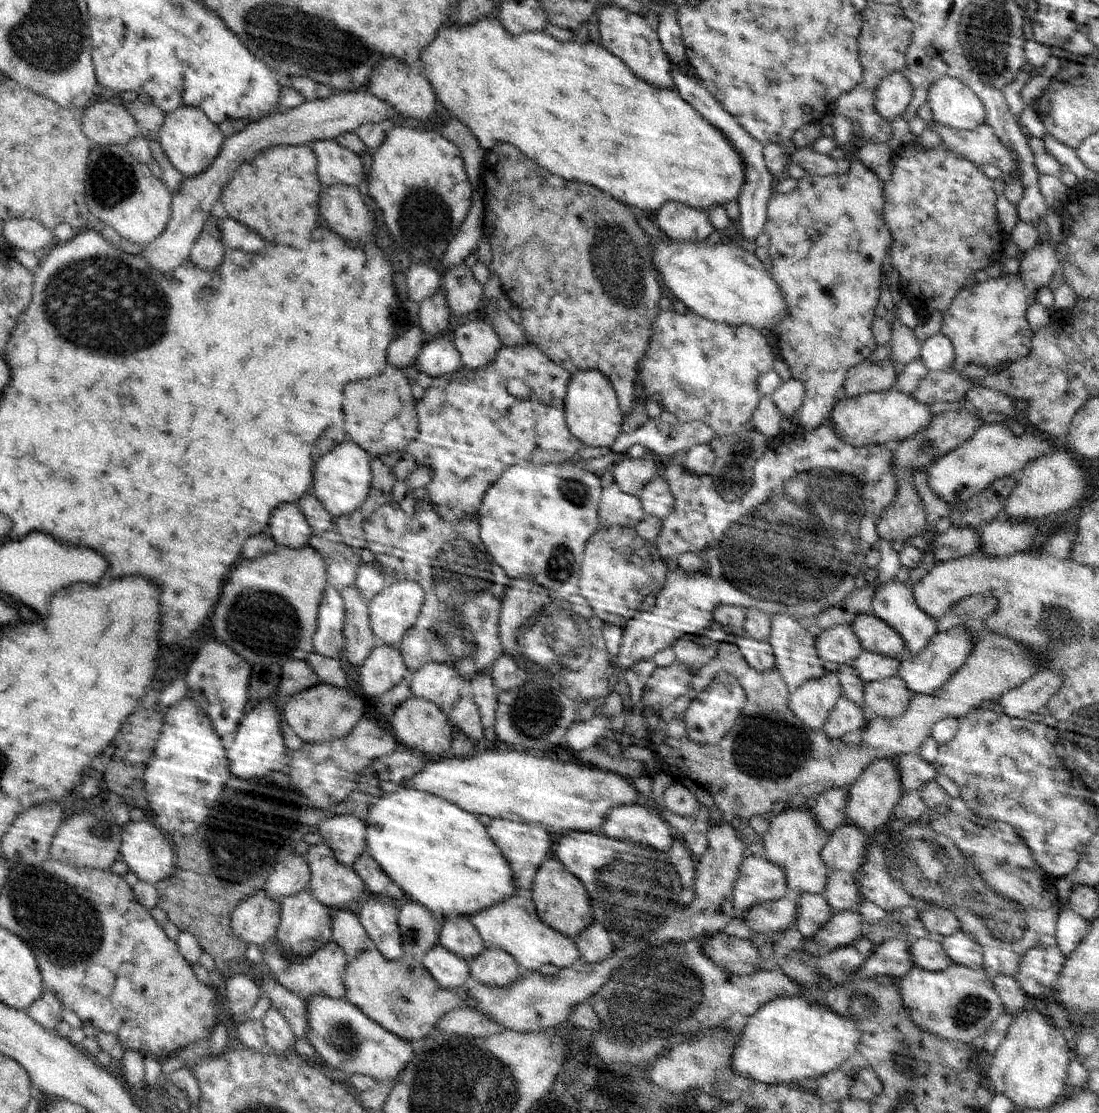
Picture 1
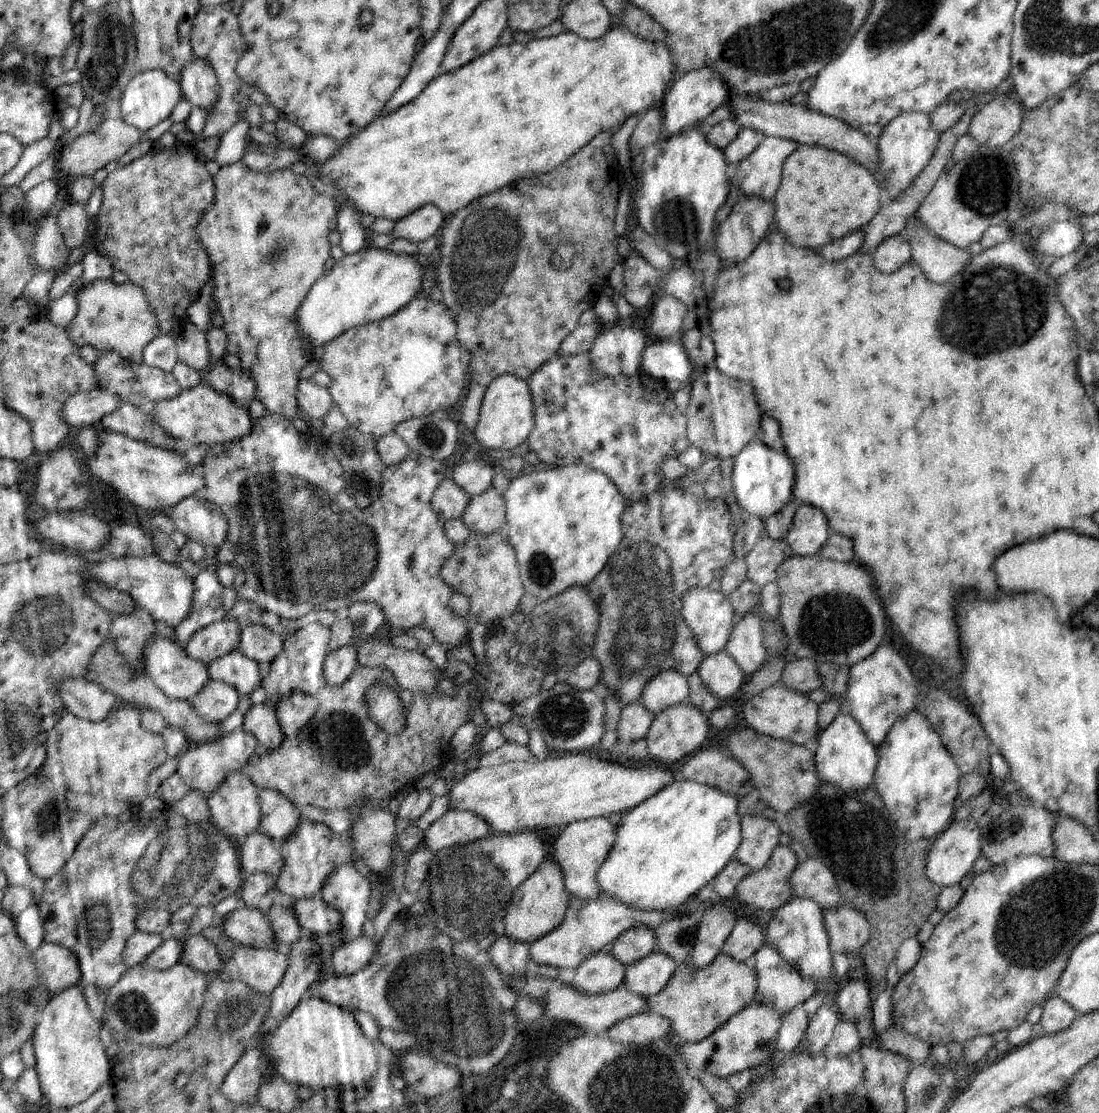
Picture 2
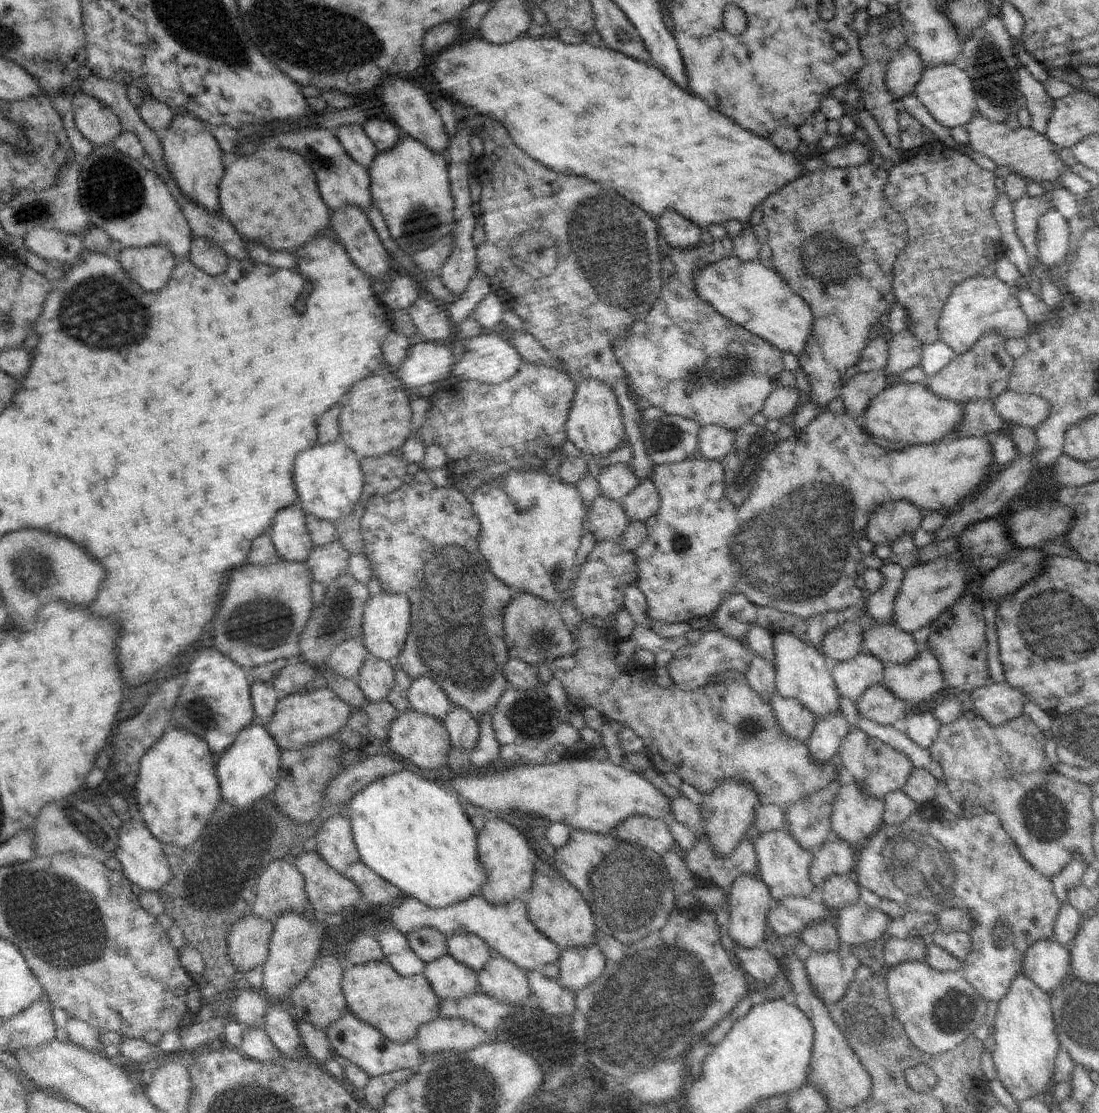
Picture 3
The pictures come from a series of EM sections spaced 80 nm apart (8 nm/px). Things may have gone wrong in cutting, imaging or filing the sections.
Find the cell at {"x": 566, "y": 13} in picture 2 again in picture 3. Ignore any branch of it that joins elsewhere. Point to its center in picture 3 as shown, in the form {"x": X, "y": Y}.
{"x": 509, "y": 19}

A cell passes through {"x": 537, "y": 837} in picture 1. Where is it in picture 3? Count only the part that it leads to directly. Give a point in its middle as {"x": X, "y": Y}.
{"x": 502, "y": 848}

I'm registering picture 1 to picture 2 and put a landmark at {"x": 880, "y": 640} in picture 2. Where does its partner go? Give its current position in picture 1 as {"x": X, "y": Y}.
{"x": 218, "y": 640}

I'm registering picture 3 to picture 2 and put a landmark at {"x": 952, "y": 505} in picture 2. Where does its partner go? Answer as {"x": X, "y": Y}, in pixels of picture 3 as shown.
{"x": 146, "y": 505}

